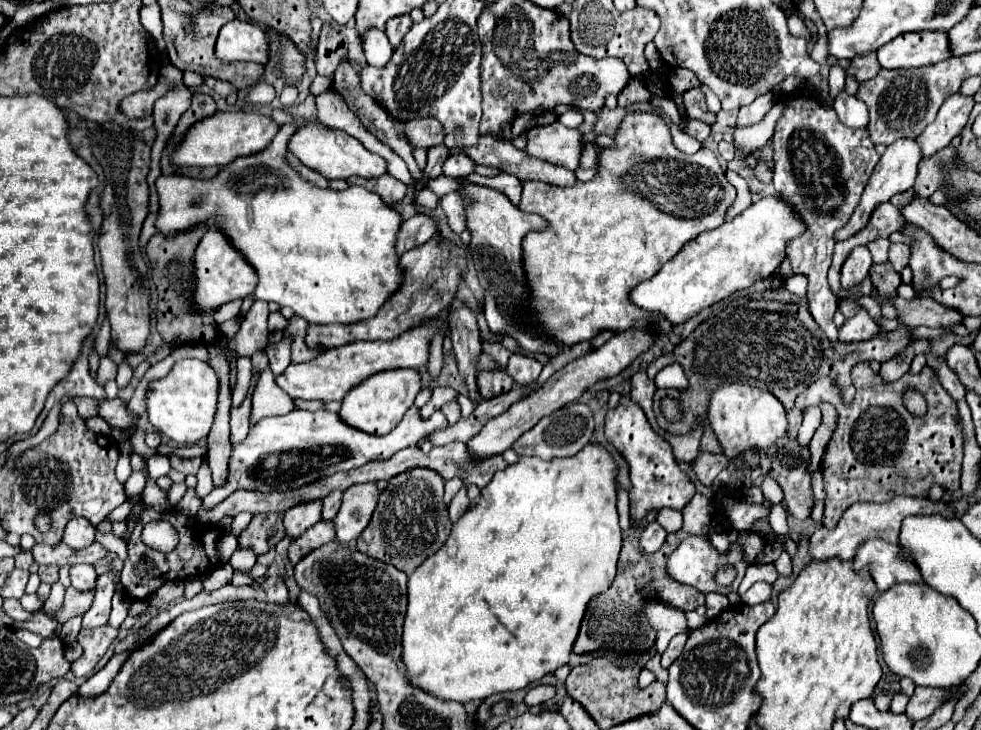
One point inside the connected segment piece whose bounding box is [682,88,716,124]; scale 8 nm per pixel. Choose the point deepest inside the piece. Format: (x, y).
(694, 99)

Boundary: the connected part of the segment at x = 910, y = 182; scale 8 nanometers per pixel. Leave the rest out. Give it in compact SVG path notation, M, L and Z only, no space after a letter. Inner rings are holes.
M900 138L900 140L892 142L892 144L886 148L886 152L884 152L884 156L880 158L880 162L876 164L874 174L872 174L872 178L868 180L868 186L864 188L864 196L860 198L860 204L856 206L852 218L848 220L848 224L846 224L842 230L836 232L836 240L846 240L846 238L850 238L852 234L856 234L858 230L862 230L862 228L866 226L866 222L868 222L868 218L870 218L874 206L878 206L878 204L882 204L882 202L888 202L894 194L900 194L900 192L910 190L910 188L914 186L914 182L916 182L918 164L920 164L922 158L924 158L924 156L922 156L920 144L918 144L916 140L912 140L912 138Z

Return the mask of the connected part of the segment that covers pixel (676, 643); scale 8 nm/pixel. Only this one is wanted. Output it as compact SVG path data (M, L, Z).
M676 634L676 636L670 640L668 648L666 648L664 654L662 654L662 666L664 666L664 668L668 668L668 666L670 666L670 664L680 656L686 638L688 638L688 634Z

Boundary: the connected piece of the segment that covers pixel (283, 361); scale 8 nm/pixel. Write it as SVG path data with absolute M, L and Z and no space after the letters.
M280 340L278 344L268 346L268 358L270 358L270 368L274 372L274 376L280 376L286 366L290 364L290 342L288 340Z

